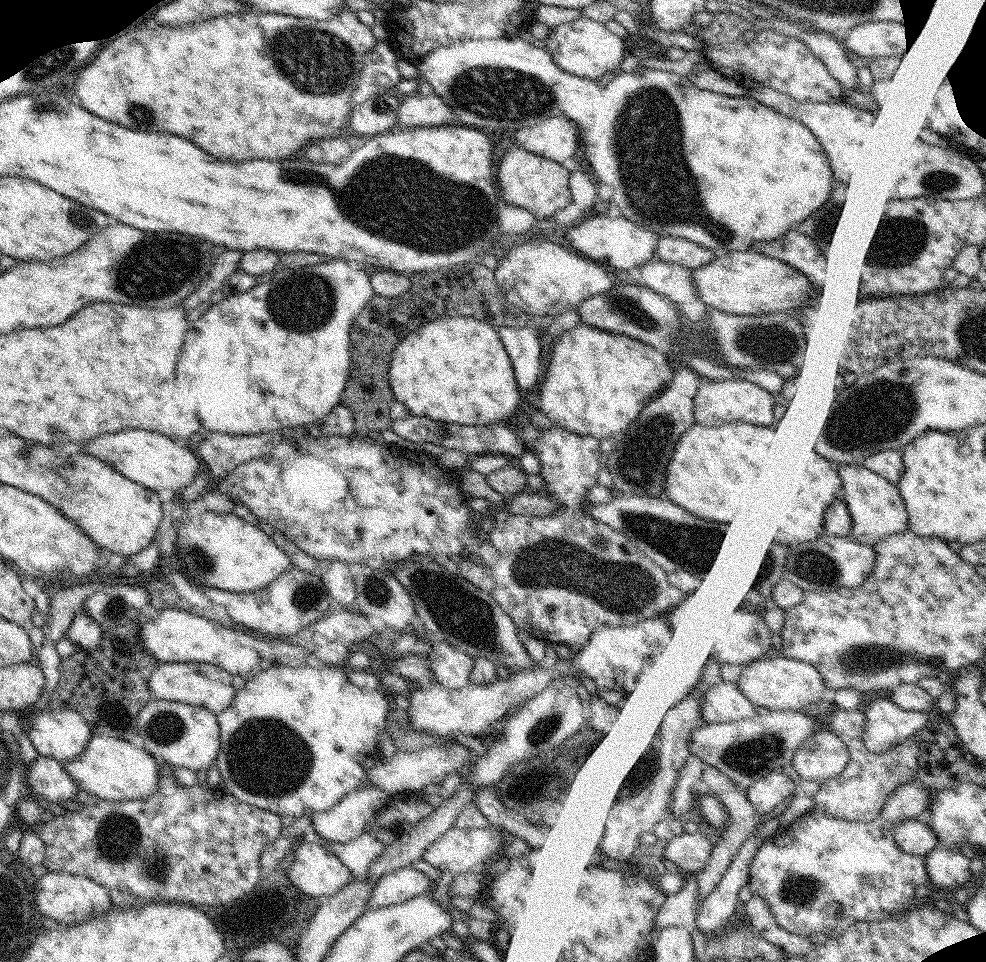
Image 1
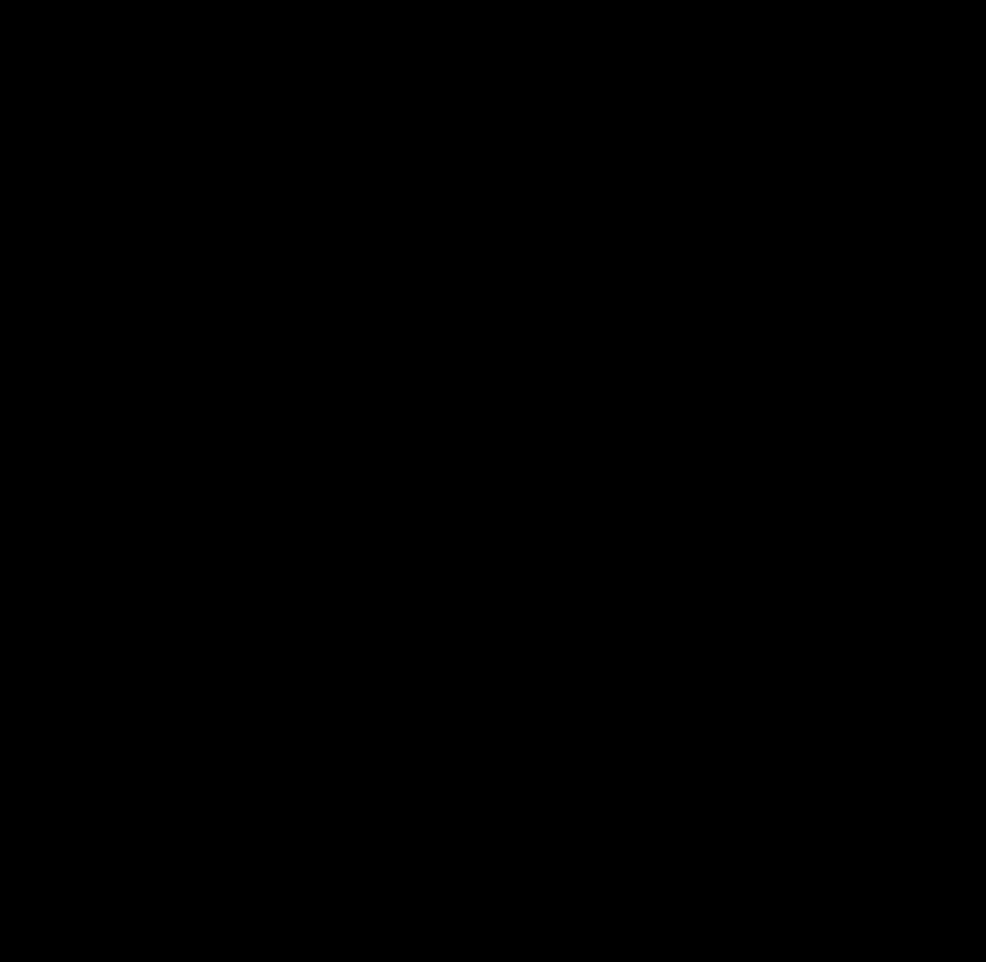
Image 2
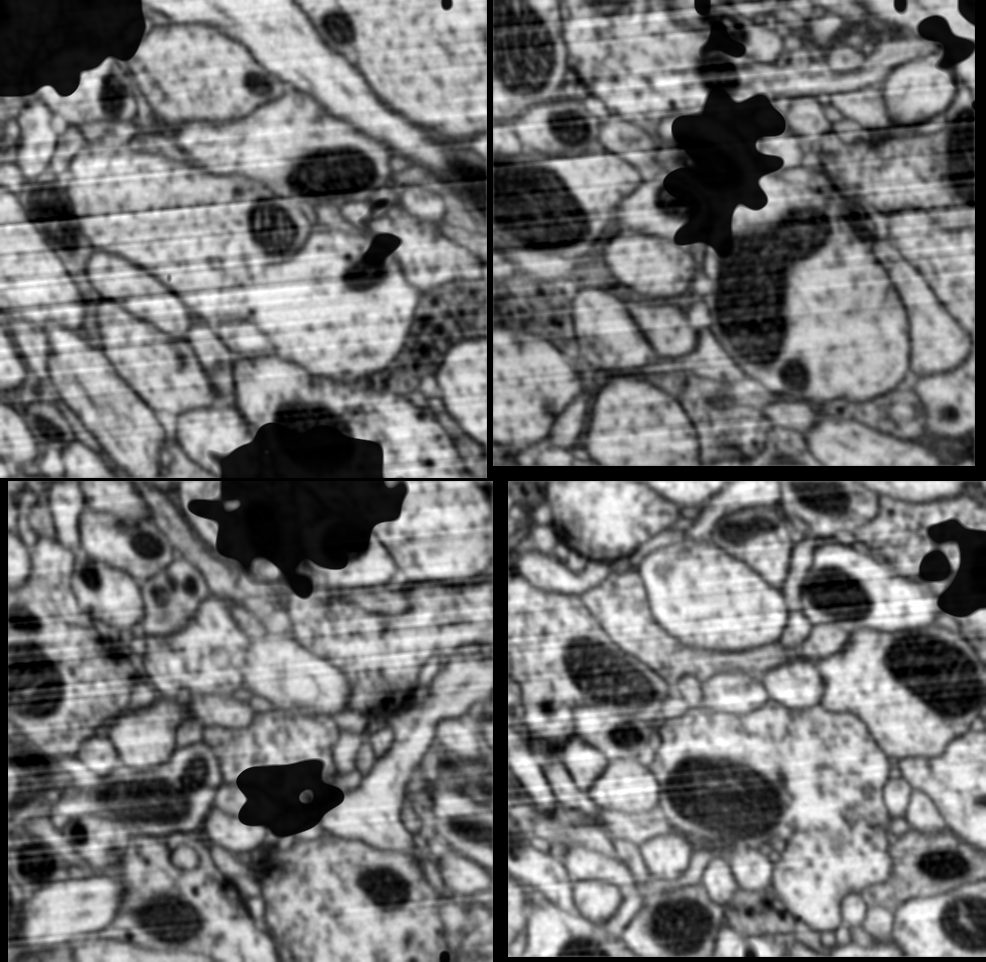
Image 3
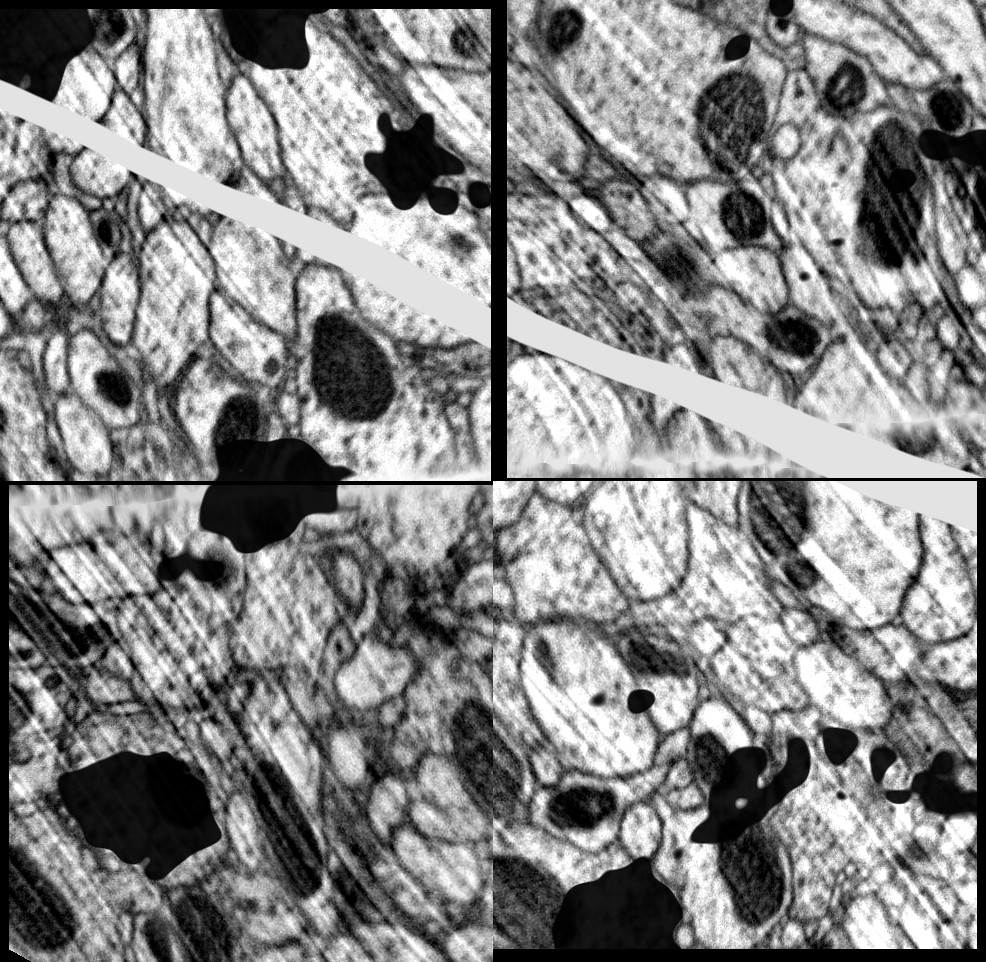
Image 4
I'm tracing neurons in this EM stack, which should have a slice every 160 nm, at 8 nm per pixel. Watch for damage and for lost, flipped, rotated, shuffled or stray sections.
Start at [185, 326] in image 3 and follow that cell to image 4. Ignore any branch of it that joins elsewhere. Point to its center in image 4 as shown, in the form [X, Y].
[252, 122]

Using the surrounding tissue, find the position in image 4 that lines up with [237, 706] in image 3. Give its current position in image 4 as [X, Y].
[179, 589]

